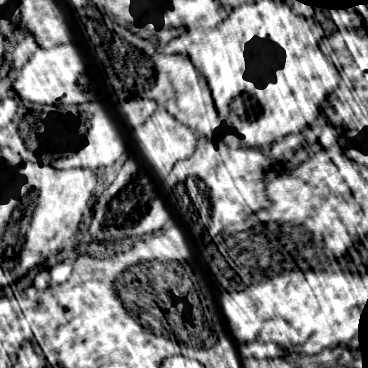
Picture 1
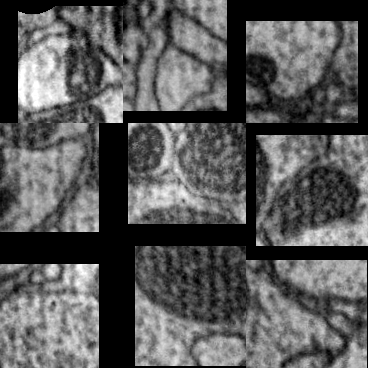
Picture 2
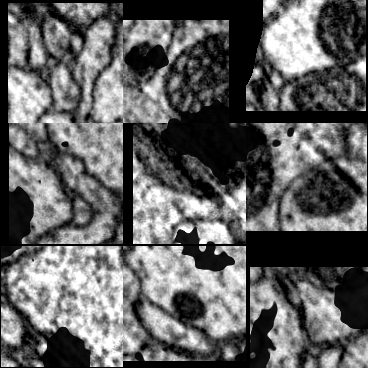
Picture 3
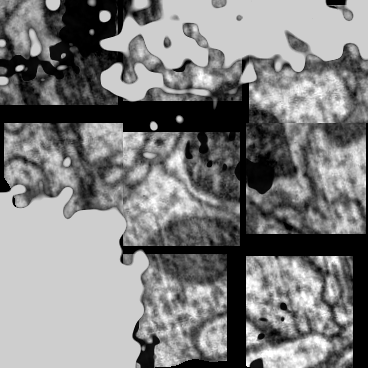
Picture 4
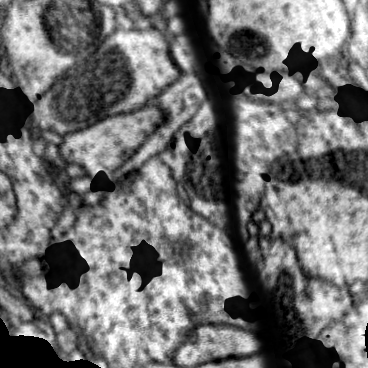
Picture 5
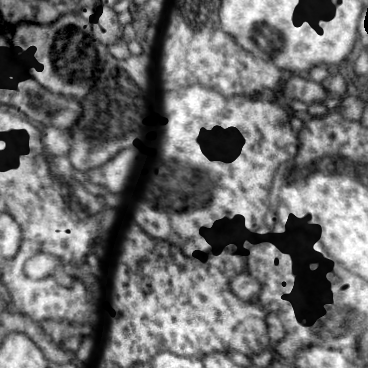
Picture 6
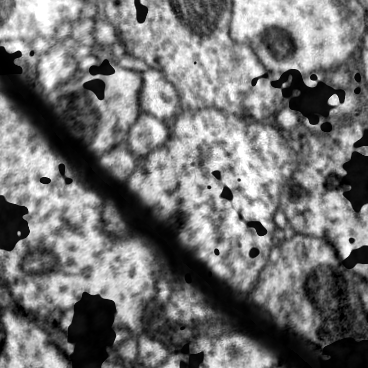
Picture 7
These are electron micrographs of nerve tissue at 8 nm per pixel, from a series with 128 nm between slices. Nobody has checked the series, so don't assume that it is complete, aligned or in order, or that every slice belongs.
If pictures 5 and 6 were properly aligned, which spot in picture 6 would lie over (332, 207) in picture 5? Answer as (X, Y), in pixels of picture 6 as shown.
(343, 209)

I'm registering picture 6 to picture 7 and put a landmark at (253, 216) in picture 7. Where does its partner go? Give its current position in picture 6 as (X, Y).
(246, 203)

